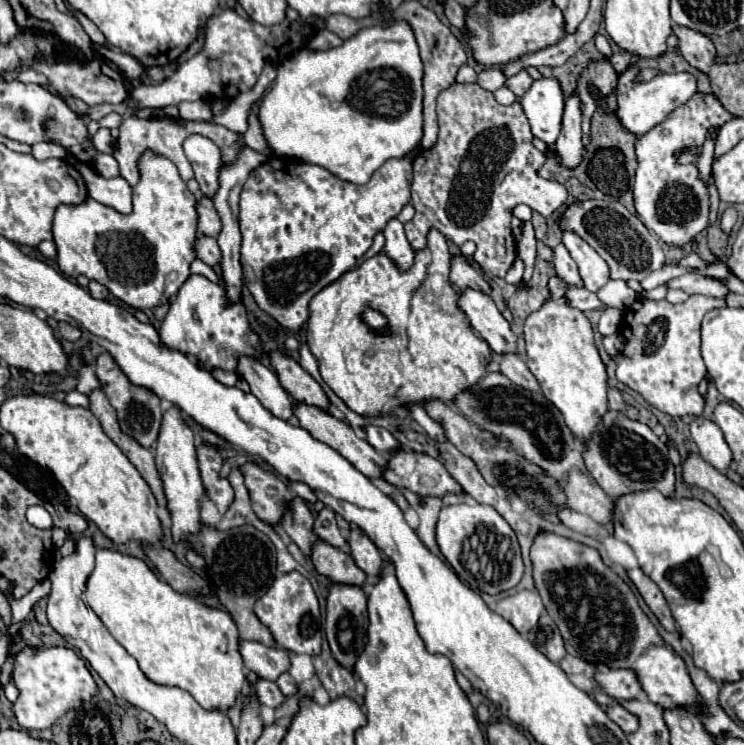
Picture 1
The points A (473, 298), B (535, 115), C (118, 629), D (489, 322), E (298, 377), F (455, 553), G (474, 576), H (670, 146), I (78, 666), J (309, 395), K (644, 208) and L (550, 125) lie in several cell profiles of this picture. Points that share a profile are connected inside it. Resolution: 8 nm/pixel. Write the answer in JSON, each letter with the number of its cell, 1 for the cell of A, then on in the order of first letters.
{"A":1,"B":2,"C":3,"D":1,"E":4,"F":5,"G":5,"H":6,"I":7,"J":4,"K":6,"L":2}

